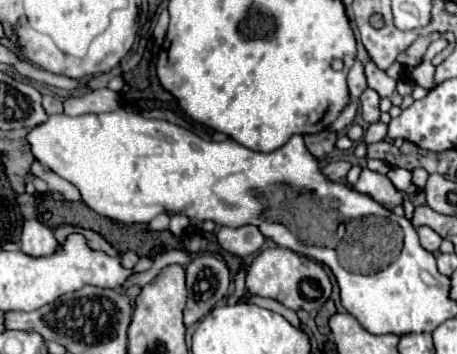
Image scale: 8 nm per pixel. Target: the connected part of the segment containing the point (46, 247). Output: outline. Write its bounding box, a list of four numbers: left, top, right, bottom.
[21,220,59,258]

